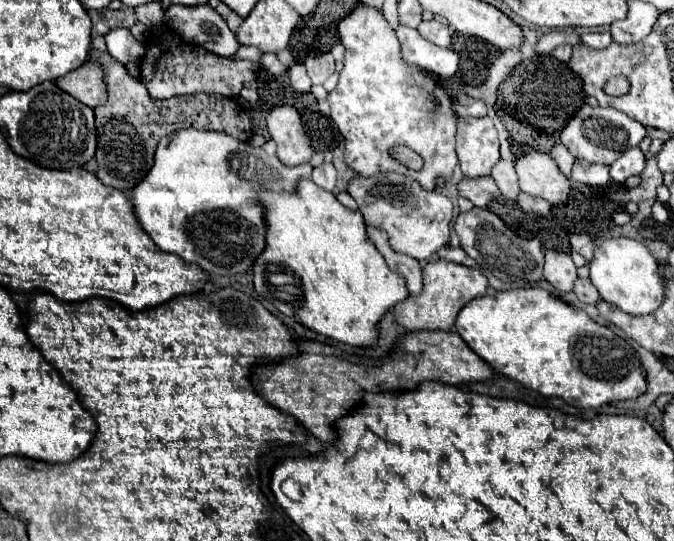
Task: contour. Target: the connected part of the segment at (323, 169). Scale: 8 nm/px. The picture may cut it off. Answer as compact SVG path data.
M322 164L322 166L318 166L318 168L314 168L314 174L312 174L312 180L320 186L320 188L324 188L324 190L334 190L334 186L336 186L336 168L332 166L332 164Z

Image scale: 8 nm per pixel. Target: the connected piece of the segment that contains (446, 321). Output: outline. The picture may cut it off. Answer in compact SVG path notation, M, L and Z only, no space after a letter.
M432 260L426 264L422 272L424 272L424 290L418 296L408 296L392 310L394 320L406 330L452 330L450 326L454 326L458 312L470 300L484 296L488 288L488 280L480 270L454 264L448 260Z

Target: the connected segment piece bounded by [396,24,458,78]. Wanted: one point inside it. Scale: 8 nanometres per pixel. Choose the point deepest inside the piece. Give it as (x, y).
(440, 61)

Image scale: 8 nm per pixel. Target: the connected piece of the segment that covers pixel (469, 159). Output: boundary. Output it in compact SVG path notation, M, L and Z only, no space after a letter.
M488 116L462 118L456 134L456 152L464 176L490 176L500 160L498 134Z

